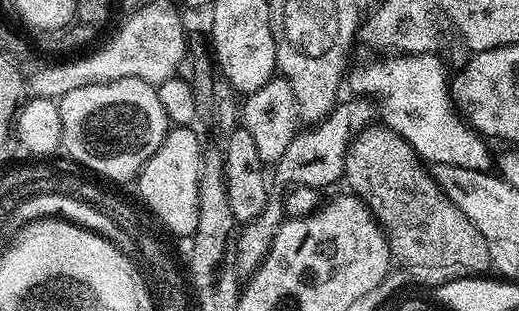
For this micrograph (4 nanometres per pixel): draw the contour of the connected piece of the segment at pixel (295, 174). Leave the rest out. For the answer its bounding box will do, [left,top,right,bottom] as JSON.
[273,96,377,188]

